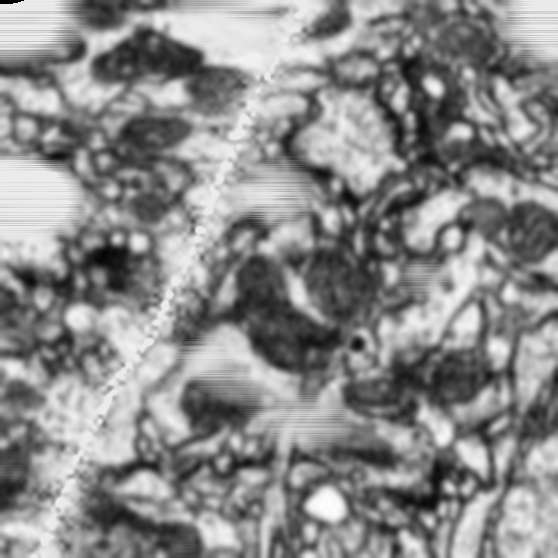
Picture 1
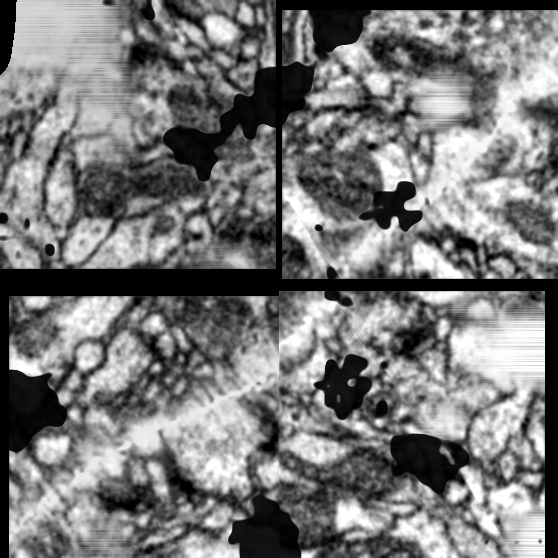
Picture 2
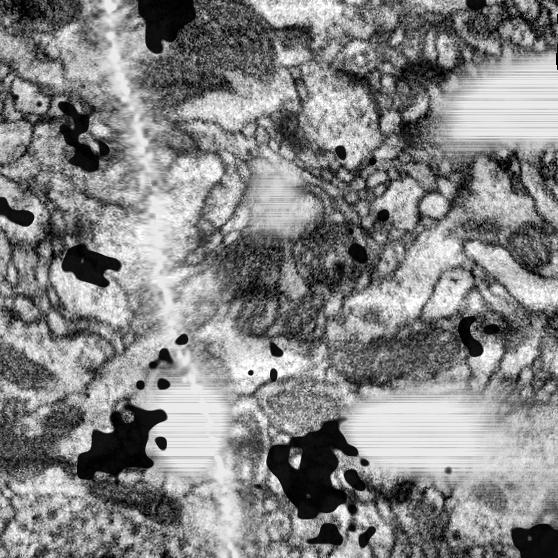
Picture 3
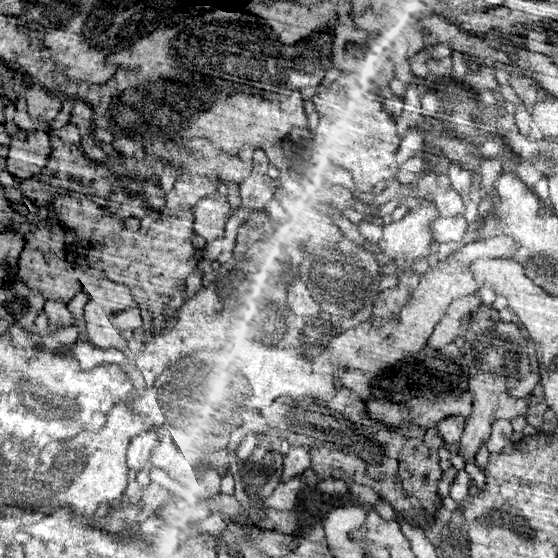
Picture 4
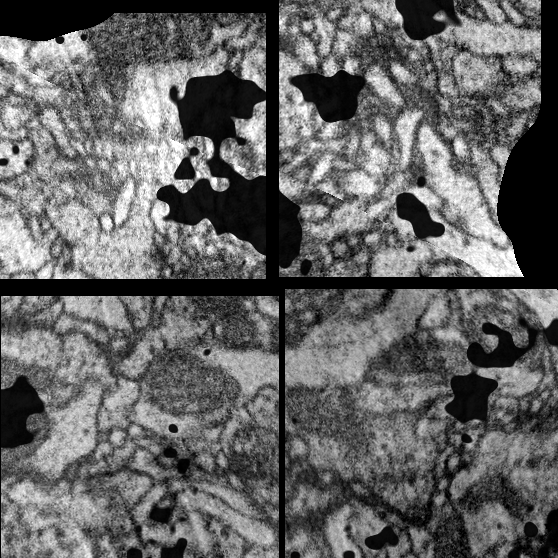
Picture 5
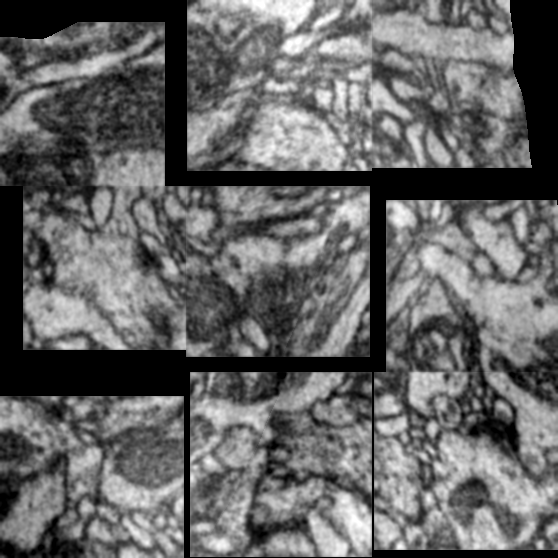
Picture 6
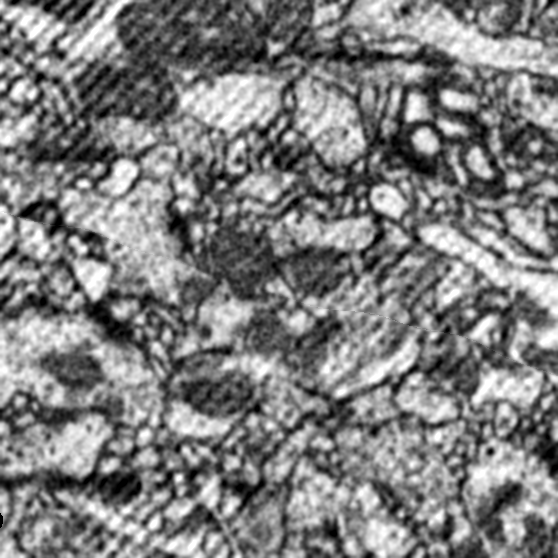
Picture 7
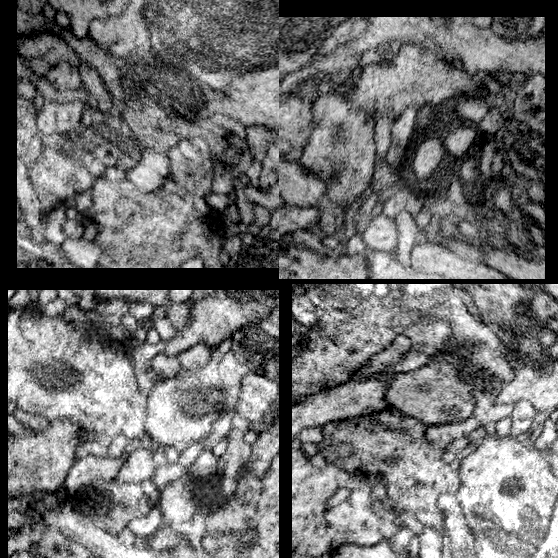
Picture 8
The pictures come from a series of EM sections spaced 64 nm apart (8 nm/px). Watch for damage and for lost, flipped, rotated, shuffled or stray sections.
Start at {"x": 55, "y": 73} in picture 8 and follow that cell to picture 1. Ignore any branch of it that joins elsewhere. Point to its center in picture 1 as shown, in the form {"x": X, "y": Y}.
{"x": 27, "y": 129}

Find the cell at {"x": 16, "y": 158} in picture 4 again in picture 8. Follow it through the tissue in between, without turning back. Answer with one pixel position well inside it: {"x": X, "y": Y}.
{"x": 51, "y": 119}

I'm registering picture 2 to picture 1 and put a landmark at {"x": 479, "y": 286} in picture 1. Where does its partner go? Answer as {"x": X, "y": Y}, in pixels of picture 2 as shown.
{"x": 69, "y": 302}

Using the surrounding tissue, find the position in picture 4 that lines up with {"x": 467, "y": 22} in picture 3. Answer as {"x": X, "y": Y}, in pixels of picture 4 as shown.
{"x": 498, "y": 40}

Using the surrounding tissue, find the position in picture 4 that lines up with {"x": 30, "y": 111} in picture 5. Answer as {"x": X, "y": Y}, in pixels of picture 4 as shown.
{"x": 59, "y": 105}

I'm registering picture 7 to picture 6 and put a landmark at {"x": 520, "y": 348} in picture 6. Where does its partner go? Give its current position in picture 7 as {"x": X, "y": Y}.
{"x": 553, "y": 337}

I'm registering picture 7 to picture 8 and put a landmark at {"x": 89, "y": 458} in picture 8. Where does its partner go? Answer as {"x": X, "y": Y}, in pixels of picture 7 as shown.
{"x": 115, "y": 449}

